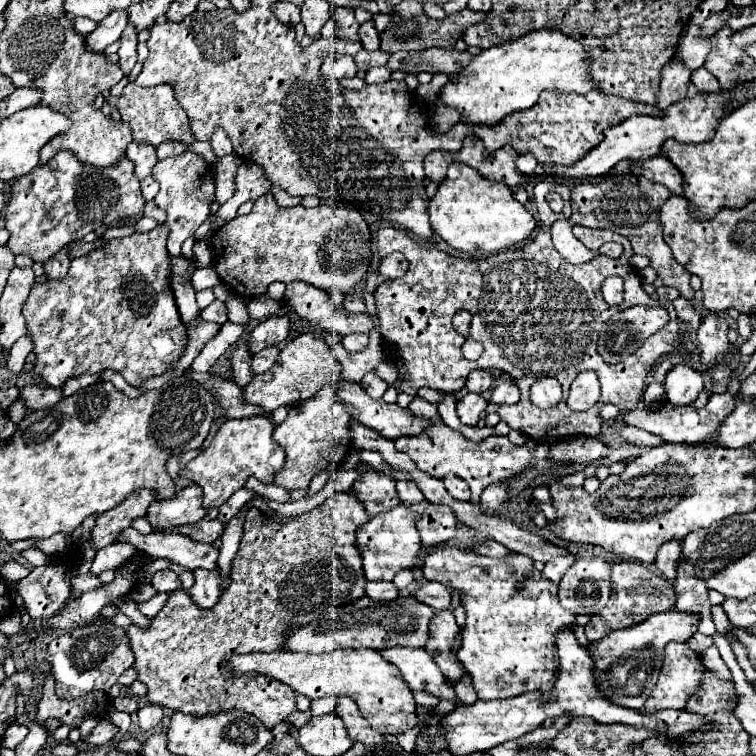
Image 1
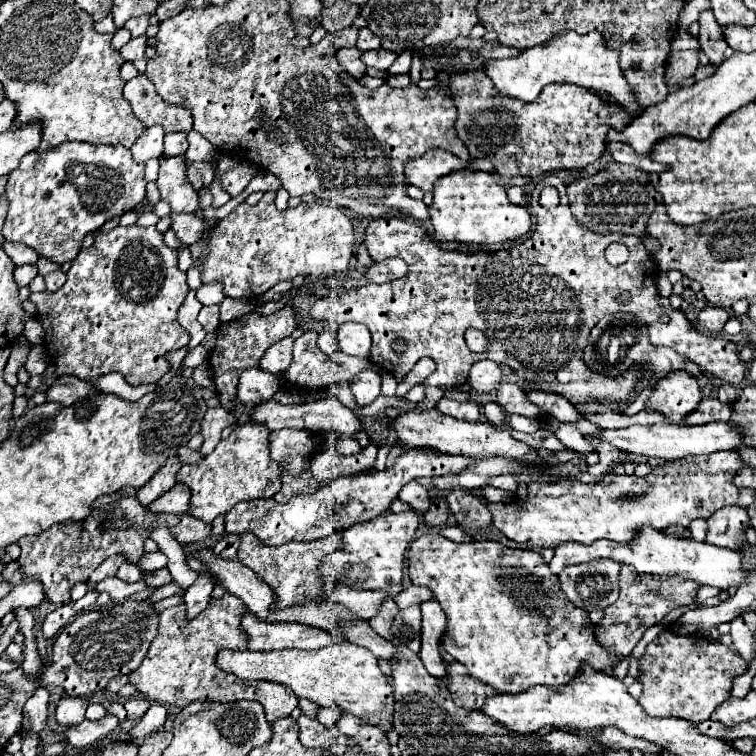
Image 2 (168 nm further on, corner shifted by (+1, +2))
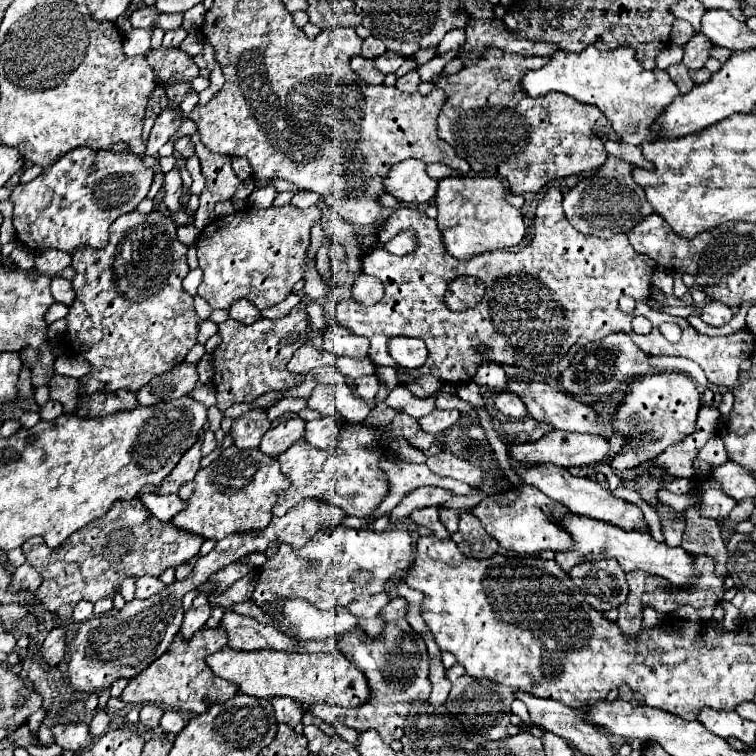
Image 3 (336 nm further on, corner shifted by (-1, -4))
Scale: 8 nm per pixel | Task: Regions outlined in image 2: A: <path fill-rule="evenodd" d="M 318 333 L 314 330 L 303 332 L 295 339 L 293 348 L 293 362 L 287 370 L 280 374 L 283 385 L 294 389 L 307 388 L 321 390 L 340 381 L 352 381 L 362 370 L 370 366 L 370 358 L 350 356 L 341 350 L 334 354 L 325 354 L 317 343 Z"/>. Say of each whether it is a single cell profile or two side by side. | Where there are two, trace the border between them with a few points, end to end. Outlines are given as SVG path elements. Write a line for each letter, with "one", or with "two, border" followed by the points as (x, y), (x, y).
A: one

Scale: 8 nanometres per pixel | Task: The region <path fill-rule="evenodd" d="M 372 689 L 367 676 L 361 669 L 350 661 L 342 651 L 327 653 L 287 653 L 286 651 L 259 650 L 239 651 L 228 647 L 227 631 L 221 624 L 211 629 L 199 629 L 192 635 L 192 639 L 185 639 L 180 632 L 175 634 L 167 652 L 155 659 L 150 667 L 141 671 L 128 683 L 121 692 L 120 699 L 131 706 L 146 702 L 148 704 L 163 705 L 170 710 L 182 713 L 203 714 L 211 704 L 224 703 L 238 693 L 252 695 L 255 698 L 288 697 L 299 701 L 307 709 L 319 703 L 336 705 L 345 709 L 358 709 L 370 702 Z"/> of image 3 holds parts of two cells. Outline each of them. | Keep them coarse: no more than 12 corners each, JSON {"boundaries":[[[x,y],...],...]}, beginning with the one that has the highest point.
{"boundaries":[[[221,624],[177,632],[128,680],[120,699],[185,714],[239,693],[206,657],[227,647]],[[227,647],[212,673],[255,698],[358,709],[367,676],[342,651]]]}

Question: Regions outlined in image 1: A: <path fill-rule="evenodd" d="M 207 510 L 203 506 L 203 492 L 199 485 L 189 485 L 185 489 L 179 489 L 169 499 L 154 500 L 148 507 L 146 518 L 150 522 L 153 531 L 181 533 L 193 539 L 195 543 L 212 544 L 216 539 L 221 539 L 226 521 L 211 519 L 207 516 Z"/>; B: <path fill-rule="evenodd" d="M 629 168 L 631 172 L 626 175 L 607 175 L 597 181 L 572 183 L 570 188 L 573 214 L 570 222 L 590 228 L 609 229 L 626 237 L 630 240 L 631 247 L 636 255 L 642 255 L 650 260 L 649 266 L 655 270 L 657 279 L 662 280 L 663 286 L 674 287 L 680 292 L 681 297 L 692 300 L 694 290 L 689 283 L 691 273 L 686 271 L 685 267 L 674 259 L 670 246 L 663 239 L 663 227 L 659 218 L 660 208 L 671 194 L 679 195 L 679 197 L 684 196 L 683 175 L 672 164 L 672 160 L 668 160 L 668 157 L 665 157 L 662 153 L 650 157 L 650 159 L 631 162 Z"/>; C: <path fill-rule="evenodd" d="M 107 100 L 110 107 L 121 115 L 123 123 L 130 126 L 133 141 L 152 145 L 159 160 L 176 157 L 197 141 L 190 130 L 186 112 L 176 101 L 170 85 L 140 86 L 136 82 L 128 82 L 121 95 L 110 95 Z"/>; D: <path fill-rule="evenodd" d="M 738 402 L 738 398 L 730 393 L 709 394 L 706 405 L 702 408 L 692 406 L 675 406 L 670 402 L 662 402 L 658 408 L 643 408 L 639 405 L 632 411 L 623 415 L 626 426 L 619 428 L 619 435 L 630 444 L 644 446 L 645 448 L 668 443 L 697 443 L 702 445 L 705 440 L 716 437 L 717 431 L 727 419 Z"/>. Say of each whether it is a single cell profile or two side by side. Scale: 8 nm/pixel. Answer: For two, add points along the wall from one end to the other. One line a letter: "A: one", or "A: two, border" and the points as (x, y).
A: two, border (206, 516), (204, 515), (197, 522), (173, 526), (168, 530)
B: two, border (630, 173), (643, 175), (650, 180), (659, 182), (671, 193)
C: two, border (187, 145), (177, 140), (166, 140), (154, 147)
D: two, border (626, 425), (647, 430), (658, 435), (663, 441)

